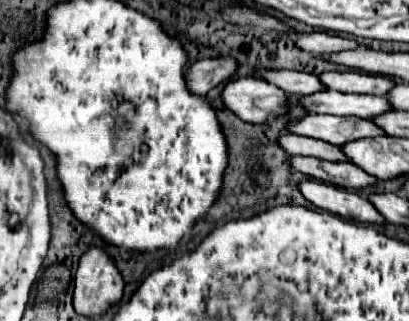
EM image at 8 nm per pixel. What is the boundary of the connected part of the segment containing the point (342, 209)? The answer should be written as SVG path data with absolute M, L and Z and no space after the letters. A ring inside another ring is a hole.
M302 180L298 184L298 190L306 200L310 200L314 206L328 210L340 218L348 218L354 222L368 222L368 224L382 224L384 218L378 216L376 208L368 204L366 198L348 192L344 188L318 182L318 180Z

